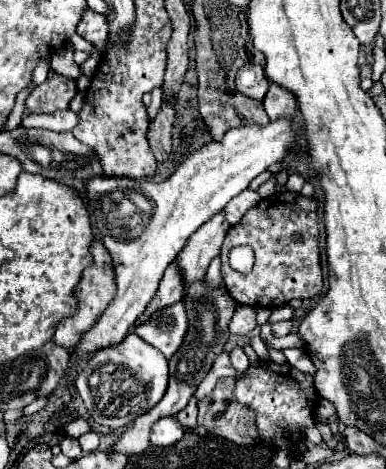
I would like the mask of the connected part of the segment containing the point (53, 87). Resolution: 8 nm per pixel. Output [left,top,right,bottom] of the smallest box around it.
[24,71,78,113]

